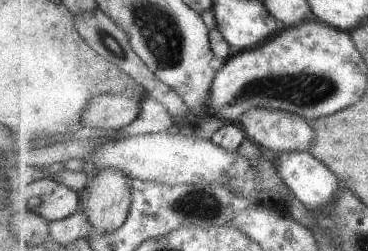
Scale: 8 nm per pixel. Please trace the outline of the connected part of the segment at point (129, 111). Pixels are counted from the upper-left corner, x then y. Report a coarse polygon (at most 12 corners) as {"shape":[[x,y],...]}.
{"shape":[[125,95],[92,97],[82,123],[118,131],[142,113],[141,101]]}

